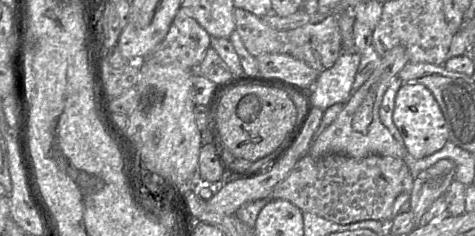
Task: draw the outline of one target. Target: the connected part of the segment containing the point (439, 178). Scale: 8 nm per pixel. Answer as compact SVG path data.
M444 159L422 171L415 179L409 200L409 210L420 220L431 205L450 187L454 181L456 165Z

